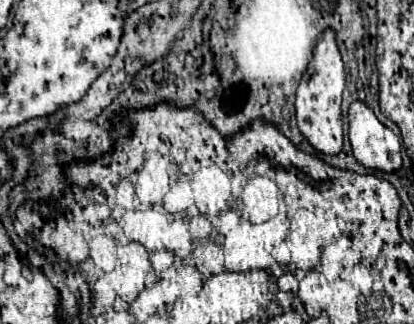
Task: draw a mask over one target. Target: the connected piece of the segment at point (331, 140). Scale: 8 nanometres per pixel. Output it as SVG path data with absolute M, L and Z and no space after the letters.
M327 29L315 47L313 61L309 63L295 99L297 125L303 137L313 145L315 151L323 155L339 155L343 149L343 117L341 117L341 93L345 87L345 69L335 45L335 35Z

